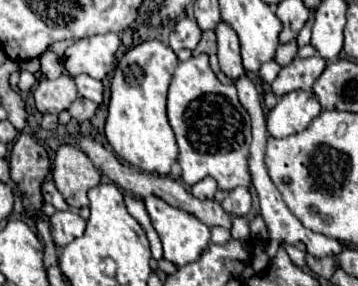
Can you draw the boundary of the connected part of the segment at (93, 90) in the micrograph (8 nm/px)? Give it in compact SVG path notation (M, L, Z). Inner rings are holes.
M80 74L74 80L76 80L76 86L78 86L78 94L82 98L88 98L88 100L98 102L98 104L102 102L102 90L104 90L104 86L102 86L100 80L90 78L88 74Z

